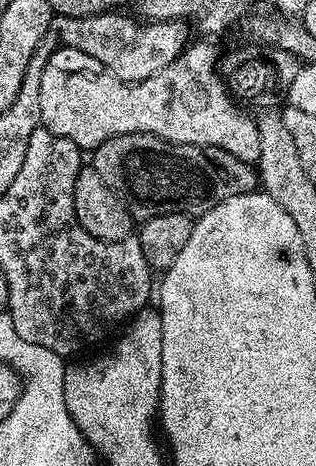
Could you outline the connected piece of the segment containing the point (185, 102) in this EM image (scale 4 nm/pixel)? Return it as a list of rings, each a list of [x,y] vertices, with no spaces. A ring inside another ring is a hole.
[[[202,41],[206,43],[191,42],[181,55],[176,57],[176,61],[172,61],[164,69],[160,69],[152,77],[141,79],[138,83],[124,83],[120,79],[114,78],[109,73],[98,73],[102,75],[89,75],[86,71],[65,71],[57,61],[51,61],[46,64],[46,68],[40,73],[40,117],[42,118],[41,126],[48,128],[52,133],[56,133],[60,137],[68,137],[68,141],[72,141],[77,147],[83,149],[93,149],[99,147],[104,141],[108,141],[117,135],[127,135],[128,133],[148,133],[160,137],[169,143],[183,143],[184,145],[196,145],[197,147],[215,147],[216,149],[224,149],[228,153],[232,153],[232,157],[240,157],[240,161],[245,163],[257,164],[260,157],[260,133],[255,116],[252,114],[245,115],[241,111],[243,108],[239,106],[233,95],[226,90],[226,82],[222,80],[220,74],[220,51],[213,47],[213,42]]]

